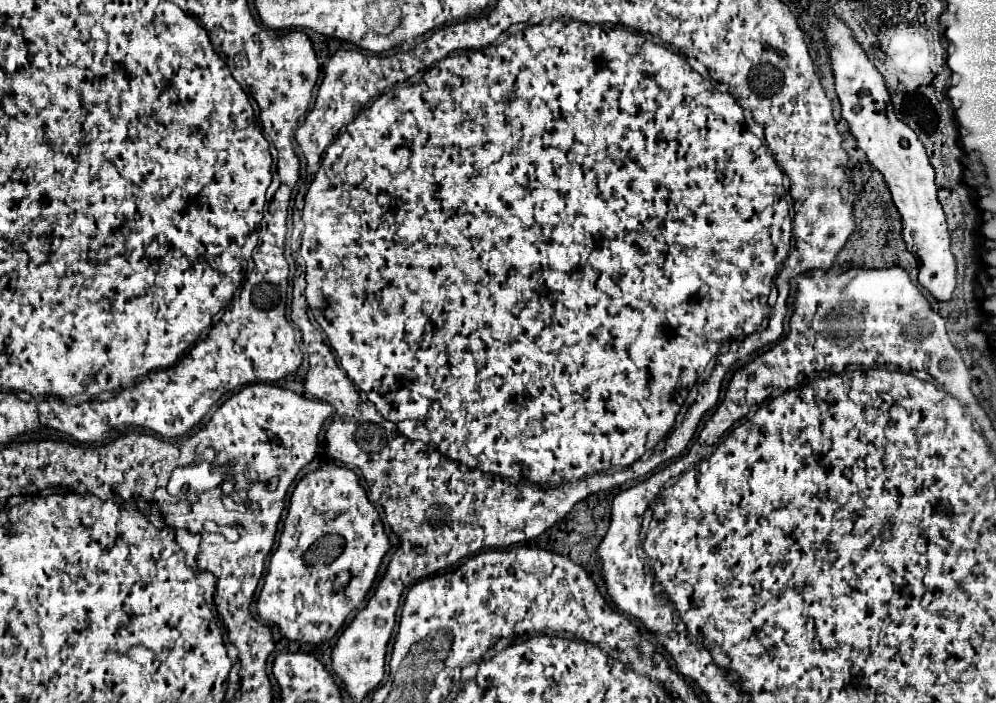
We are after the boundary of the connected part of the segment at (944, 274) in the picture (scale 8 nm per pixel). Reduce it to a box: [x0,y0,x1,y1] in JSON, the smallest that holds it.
[821,15,955,301]

